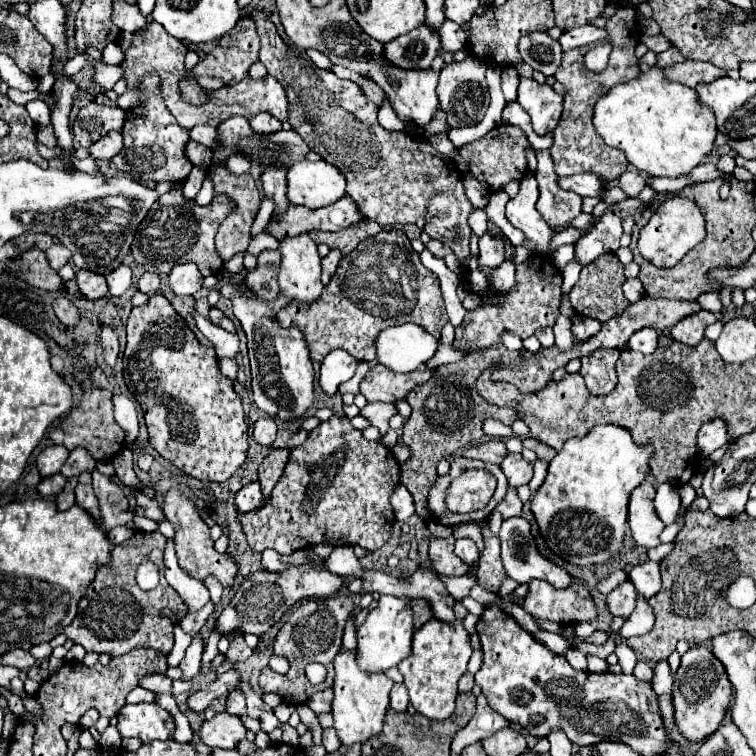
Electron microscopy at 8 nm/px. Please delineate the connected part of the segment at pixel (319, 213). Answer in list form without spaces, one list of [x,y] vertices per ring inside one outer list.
[[[343,196],[335,204],[329,204],[325,208],[305,208],[305,206],[291,206],[285,216],[271,218],[267,224],[267,232],[271,232],[277,240],[283,240],[285,236],[299,236],[307,230],[341,230],[351,224],[357,224],[363,216],[357,212],[359,206],[349,196]]]

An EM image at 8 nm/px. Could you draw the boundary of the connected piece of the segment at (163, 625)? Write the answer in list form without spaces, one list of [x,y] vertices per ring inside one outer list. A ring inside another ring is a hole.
[[[137,530],[129,540],[125,540],[123,544],[115,546],[111,550],[111,562],[105,564],[95,580],[89,584],[85,596],[81,598],[79,602],[79,610],[77,610],[77,616],[75,620],[65,628],[65,636],[71,638],[75,644],[81,644],[87,652],[97,652],[97,654],[109,654],[109,656],[121,656],[121,654],[127,654],[129,650],[133,648],[153,648],[153,650],[159,650],[159,652],[165,652],[169,654],[171,648],[173,648],[173,620],[167,616],[169,610],[177,612],[179,618],[183,618],[187,614],[187,608],[181,600],[181,596],[165,582],[165,578],[161,576],[161,582],[155,590],[141,590],[135,582],[135,572],[137,572],[137,566],[145,560],[151,560],[151,562],[157,562],[159,566],[159,572],[163,574],[163,548],[165,548],[165,538],[153,538],[153,534],[161,534],[161,532],[143,532],[143,530]]]

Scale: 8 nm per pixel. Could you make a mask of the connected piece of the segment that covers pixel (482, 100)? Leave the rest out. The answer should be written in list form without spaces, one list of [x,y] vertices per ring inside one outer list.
[[[471,54],[463,62],[451,62],[451,64],[443,66],[443,70],[439,74],[437,96],[439,96],[441,108],[447,112],[447,122],[451,128],[473,126],[483,120],[483,116],[489,108],[489,90],[487,90],[485,70],[487,70],[487,66],[481,64],[481,60],[477,60]]]

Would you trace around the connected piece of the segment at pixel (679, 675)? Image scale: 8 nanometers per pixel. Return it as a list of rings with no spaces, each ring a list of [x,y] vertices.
[[[693,646],[687,654],[681,656],[681,666],[675,672],[673,682],[673,706],[675,706],[675,720],[683,736],[691,742],[703,740],[717,730],[727,708],[731,704],[733,684],[725,672],[725,666],[717,656],[705,646]]]

